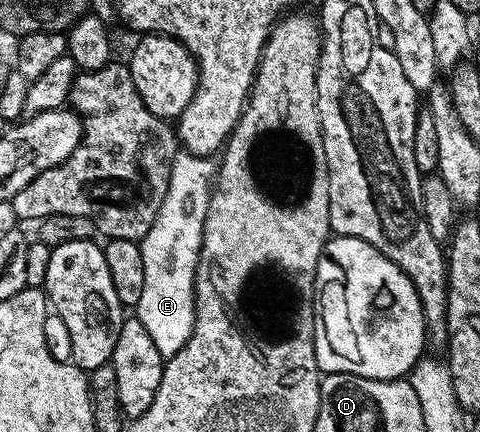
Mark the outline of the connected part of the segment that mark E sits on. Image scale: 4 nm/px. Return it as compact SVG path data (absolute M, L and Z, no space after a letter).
M181 149L169 166L169 188L161 202L151 229L140 240L143 253L143 297L139 297L135 318L151 333L155 349L162 357L179 353L191 337L195 317L193 286L200 259L204 219L207 217L215 163L204 155L193 155Z

